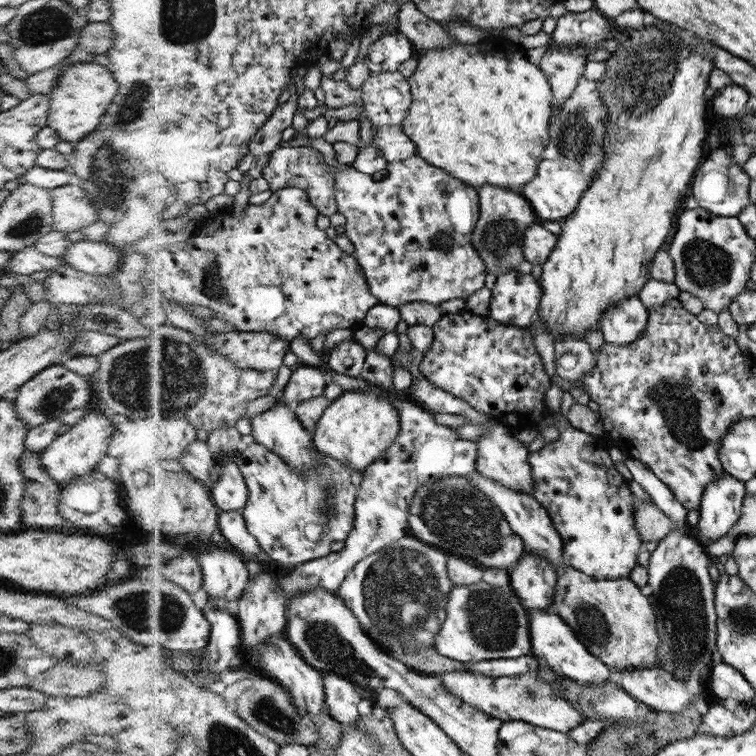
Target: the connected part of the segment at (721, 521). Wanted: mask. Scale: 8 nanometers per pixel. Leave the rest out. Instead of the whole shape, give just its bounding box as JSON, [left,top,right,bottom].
[695,473,744,544]

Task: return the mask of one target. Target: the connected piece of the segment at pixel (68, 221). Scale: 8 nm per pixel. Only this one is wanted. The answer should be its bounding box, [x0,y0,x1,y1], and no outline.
[50,185,100,231]

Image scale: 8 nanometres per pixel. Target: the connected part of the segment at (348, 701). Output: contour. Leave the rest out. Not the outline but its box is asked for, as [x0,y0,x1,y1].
[325,674,364,724]

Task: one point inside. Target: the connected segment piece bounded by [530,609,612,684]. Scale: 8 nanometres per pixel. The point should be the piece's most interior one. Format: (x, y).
(558, 646)

